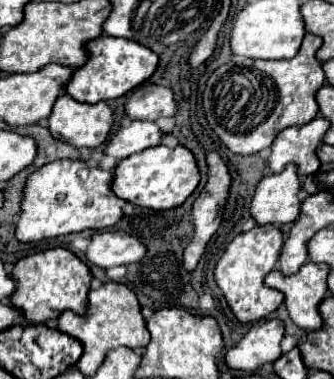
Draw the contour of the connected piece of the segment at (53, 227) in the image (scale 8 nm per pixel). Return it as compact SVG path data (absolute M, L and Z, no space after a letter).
M56 160L30 176L22 202L22 214L16 224L20 242L38 242L82 230L102 230L120 222L126 200L112 192L114 174L102 168L88 168L84 160Z

